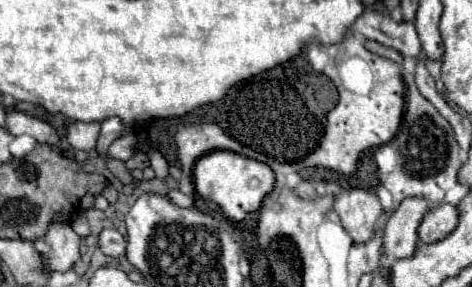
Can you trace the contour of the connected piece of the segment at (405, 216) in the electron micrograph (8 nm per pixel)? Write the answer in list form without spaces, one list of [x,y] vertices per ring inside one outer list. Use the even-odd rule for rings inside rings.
[[[405,198],[385,226],[383,256],[391,260],[413,256],[419,246],[417,228],[427,212],[429,202],[425,198]]]

